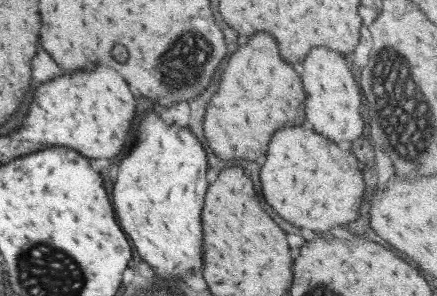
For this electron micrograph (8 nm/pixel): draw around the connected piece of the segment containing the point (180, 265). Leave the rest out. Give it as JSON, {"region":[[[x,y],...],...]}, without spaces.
{"region":[[[145,114],[135,132],[141,140],[121,160],[113,190],[113,206],[123,232],[131,238],[139,256],[151,264],[161,280],[177,280],[203,264],[201,210],[209,188],[207,154],[199,140],[179,126],[167,126],[161,116]]]}

